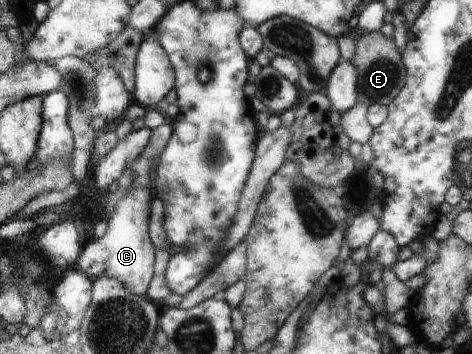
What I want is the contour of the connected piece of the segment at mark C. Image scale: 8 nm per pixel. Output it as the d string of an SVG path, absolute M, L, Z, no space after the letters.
M162 124L153 131L153 138L143 155L131 166L133 183L127 188L127 195L119 199L115 211L106 219L107 231L101 239L85 243L82 254L79 255L75 268L89 280L104 276L117 279L129 293L146 296L149 281L153 277L153 261L155 251L149 241L149 199L151 199L151 167L156 167L155 157L160 157L170 144L174 129L171 125Z

